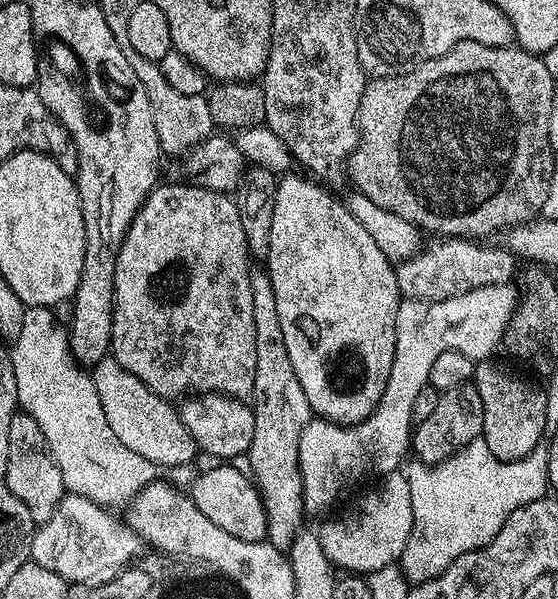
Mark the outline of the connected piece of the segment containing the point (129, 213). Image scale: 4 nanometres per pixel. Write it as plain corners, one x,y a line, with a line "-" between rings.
45,63
38,64
37,66
37,80
35,82
35,88
38,95
43,99
45,106
56,115
59,119
59,123
63,123
63,127
67,127
67,131
71,135
71,139
75,143
77,148
77,172
75,174
75,180
77,183
77,190
79,191
79,199
81,200
81,206
83,207
83,223
85,224
85,234
87,235
87,247
85,248
85,262
83,263
83,275
79,279
79,287
72,295
71,306
73,305
73,325
68,326
69,330
69,346
73,352
73,359
78,365
82,367
92,367
101,362
111,349
111,331
113,330
113,284
115,283
115,263
117,262
117,253
121,250
121,244
123,239
127,235
130,223
135,219
135,215
141,210
141,204
149,198
149,193
152,189
157,188
159,184
159,178
162,176
163,165
161,169
161,160
163,160
163,154
161,152
161,144
159,143
159,135
155,135
155,119
151,115
151,103
147,99
147,91
143,91
143,87
139,84
130,84
130,89
126,91
125,98
122,101
113,101
109,105
110,113
105,117
105,125
96,125
91,118
85,114
85,97
76,89
75,86
69,82
69,77
61,69
56,69
53,65
45,65

